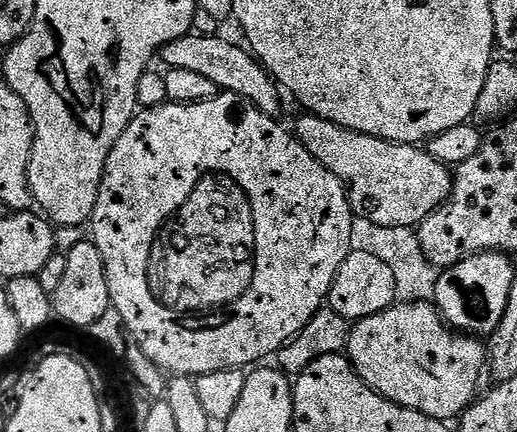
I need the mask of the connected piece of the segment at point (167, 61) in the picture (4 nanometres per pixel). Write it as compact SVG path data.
M181 37L162 49L160 61L163 61L166 69L196 71L199 75L212 79L212 83L216 83L220 91L235 93L248 99L262 113L277 114L279 86L261 64L241 44L239 45L233 45L222 37Z

